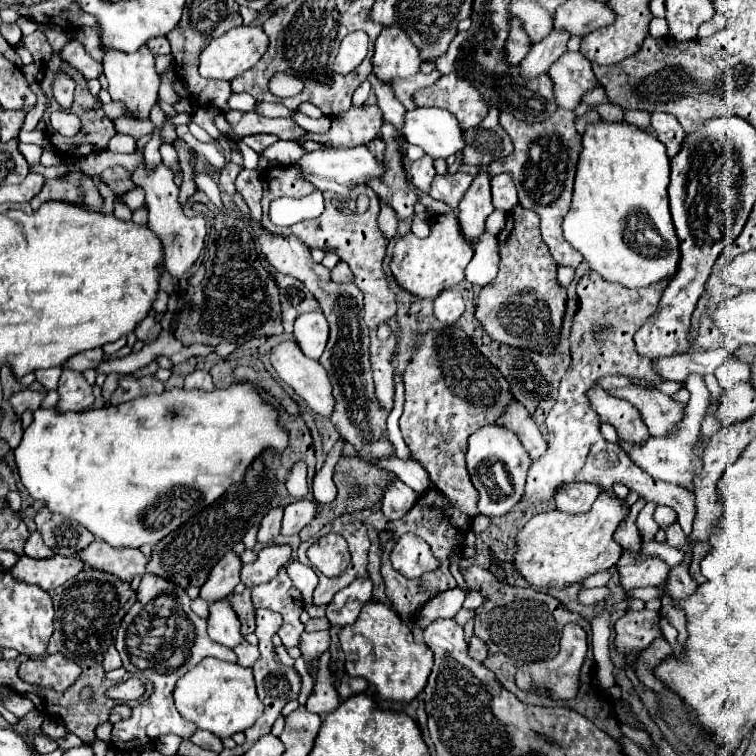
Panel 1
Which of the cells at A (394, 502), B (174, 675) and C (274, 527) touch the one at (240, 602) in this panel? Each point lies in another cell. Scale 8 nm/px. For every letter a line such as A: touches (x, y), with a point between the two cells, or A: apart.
A: apart
B: apart
C: apart

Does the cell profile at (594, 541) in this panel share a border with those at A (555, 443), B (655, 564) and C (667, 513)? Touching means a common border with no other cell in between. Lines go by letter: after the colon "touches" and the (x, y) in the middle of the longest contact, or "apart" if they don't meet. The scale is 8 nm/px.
A: touches (607, 491)
B: touches (619, 556)
C: apart

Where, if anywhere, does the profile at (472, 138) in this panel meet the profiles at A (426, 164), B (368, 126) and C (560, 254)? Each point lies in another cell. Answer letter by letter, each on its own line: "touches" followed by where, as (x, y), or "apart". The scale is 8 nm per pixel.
A: apart
B: apart
C: touches (508, 136)

